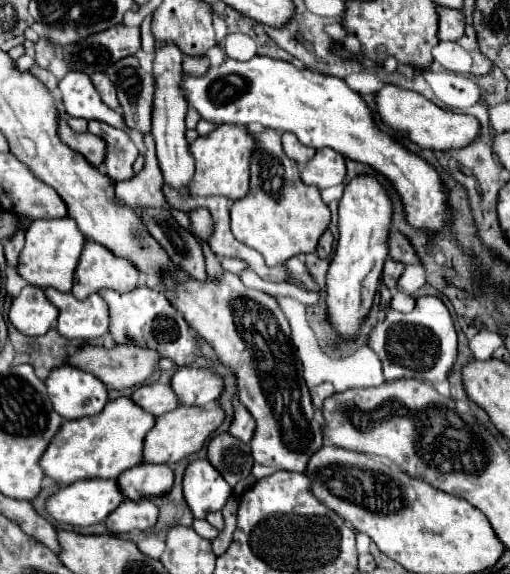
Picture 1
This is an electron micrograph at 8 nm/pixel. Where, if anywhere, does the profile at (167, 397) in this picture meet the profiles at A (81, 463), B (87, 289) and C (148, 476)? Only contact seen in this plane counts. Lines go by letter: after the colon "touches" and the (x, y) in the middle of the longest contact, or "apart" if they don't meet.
A: touches (141, 407)
B: apart
C: apart

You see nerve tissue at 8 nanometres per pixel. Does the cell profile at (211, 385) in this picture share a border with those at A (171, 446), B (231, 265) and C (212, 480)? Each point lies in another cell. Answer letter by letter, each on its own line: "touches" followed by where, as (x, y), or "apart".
A: touches (199, 405)
B: apart
C: apart

